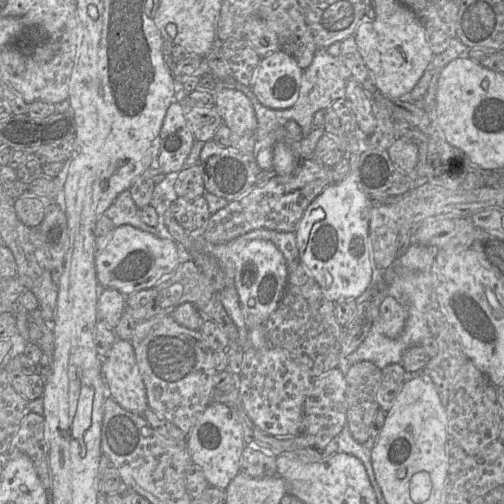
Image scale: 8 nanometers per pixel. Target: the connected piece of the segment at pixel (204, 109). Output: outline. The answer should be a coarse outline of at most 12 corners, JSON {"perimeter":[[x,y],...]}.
{"perimeter":[[181,102],[196,140],[213,140],[224,123],[216,106]]}

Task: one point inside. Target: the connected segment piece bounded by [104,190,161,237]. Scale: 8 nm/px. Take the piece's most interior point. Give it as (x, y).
(123, 211)

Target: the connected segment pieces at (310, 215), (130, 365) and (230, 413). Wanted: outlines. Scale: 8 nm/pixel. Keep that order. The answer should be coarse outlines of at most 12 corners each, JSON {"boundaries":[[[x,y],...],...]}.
{"boundaries":[[[357,172],[295,230],[298,261],[331,302],[372,282],[370,204]],[[131,342],[102,360],[109,396],[143,415],[147,395]],[[210,403],[186,436],[211,487],[240,473],[246,443],[236,413]]]}

